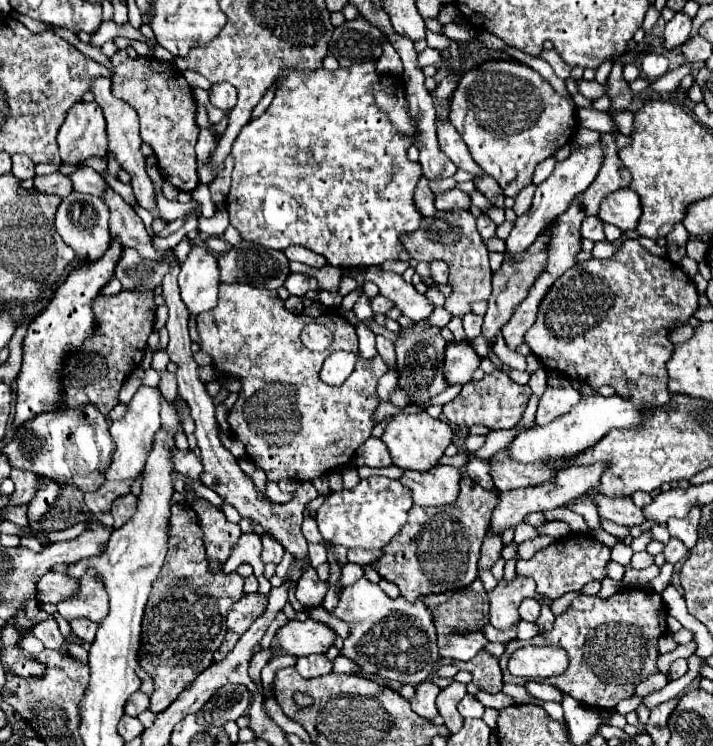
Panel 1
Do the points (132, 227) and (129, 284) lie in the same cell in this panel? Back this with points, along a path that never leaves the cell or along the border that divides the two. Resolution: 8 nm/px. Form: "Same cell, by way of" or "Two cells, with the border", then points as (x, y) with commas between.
Two cells, with the border (125, 247), (135, 248), (138, 251), (138, 254), (141, 254), (144, 258), (155, 261), (159, 261), (159, 259), (162, 259), (164, 252)

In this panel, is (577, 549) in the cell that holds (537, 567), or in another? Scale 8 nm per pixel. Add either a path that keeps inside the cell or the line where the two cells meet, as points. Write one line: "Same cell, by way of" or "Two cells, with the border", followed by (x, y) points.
Same cell, by way of (555, 561)

